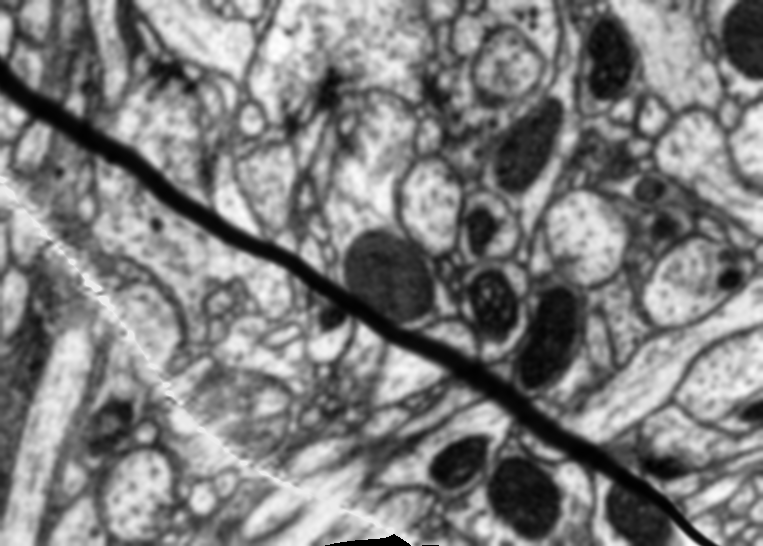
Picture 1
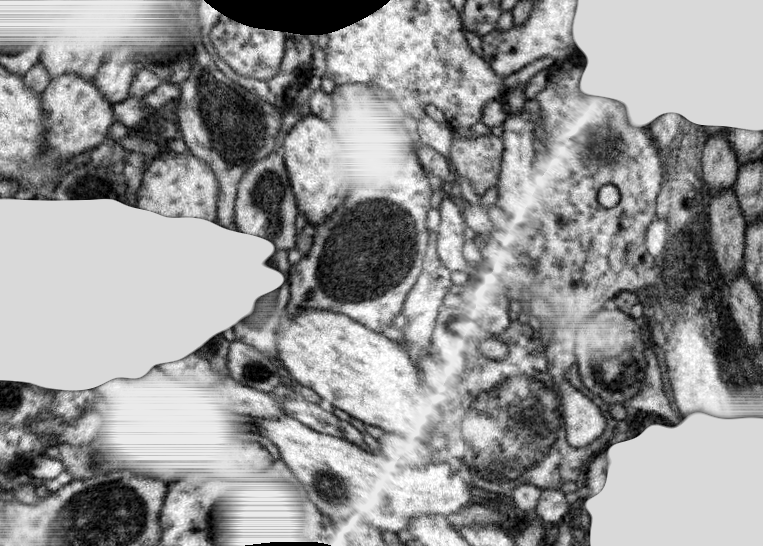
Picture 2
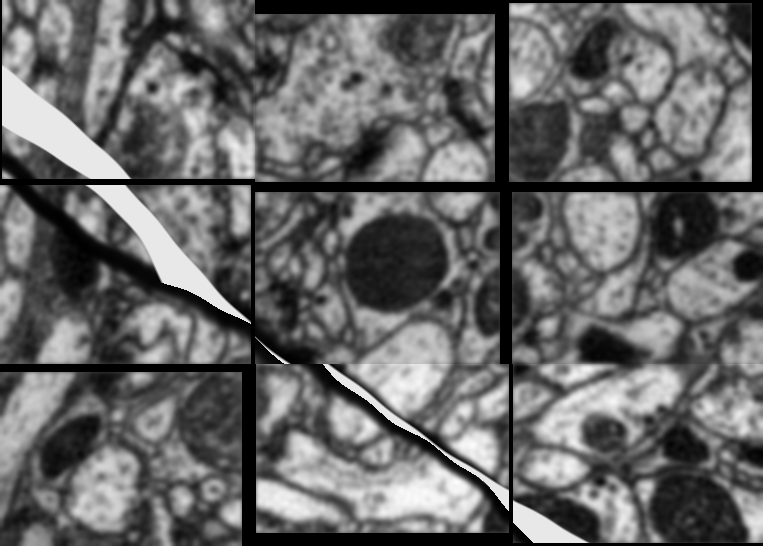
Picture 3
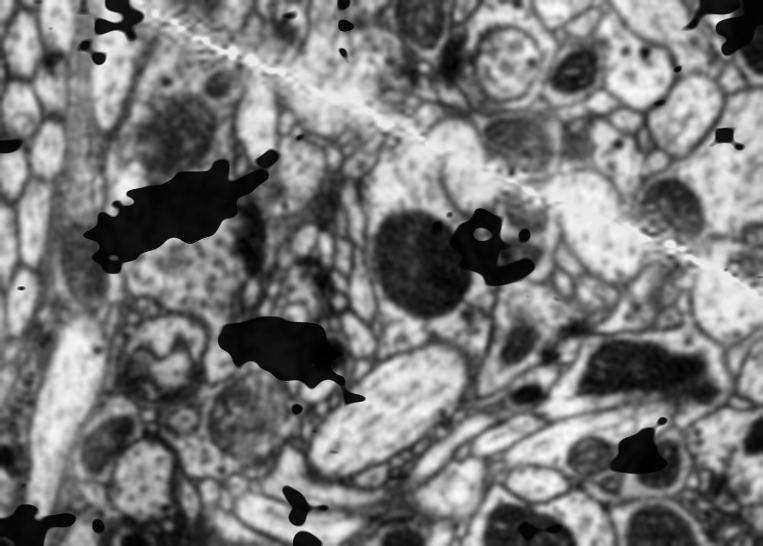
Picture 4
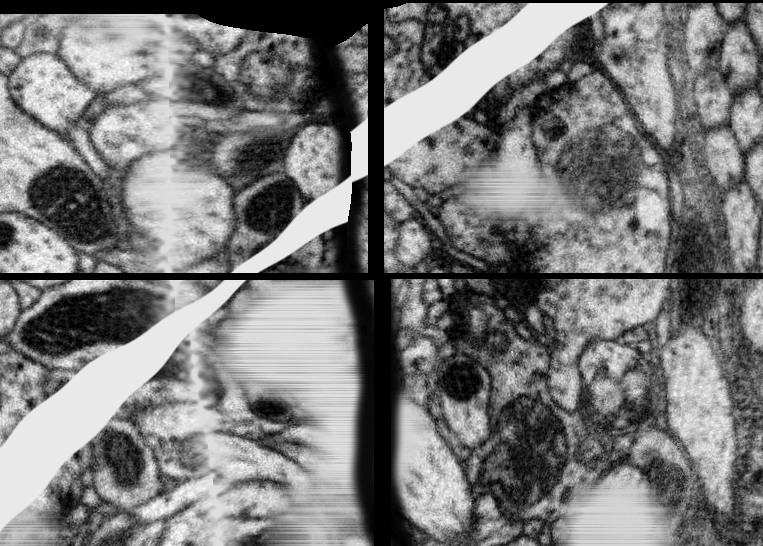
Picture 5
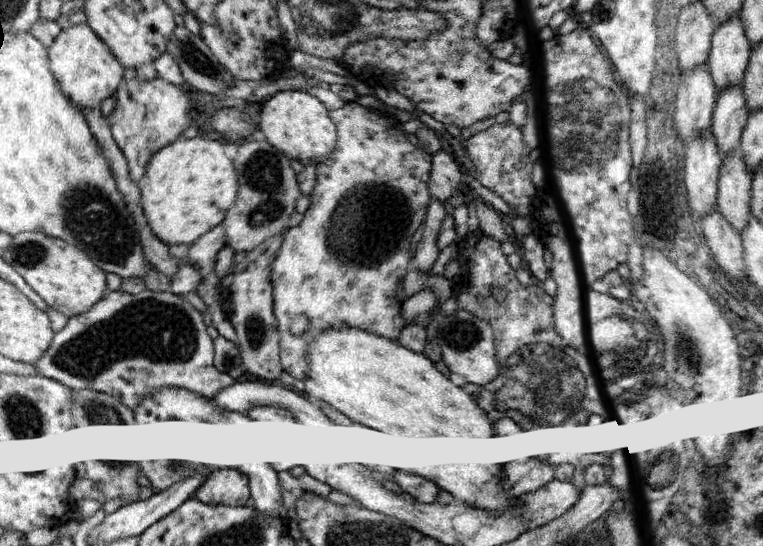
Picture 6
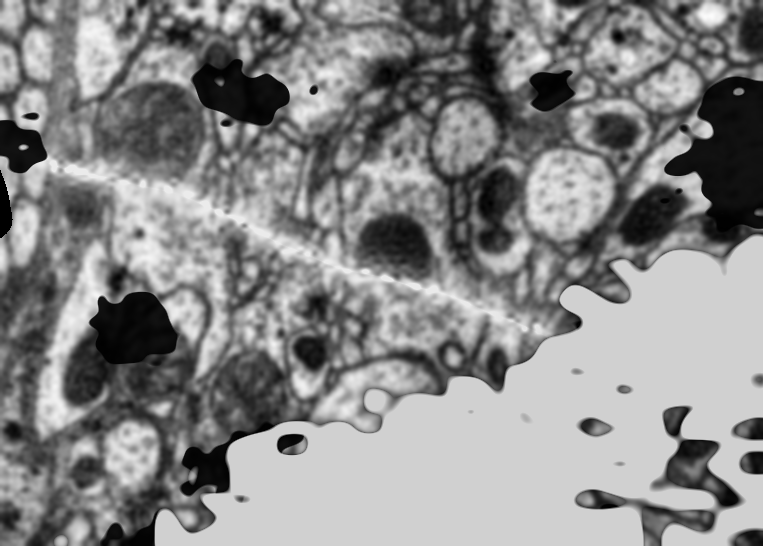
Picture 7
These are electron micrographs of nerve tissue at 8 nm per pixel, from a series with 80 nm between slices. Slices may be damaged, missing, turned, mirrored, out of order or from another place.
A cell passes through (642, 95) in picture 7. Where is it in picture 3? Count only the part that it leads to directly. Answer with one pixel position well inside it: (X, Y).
(687, 116)

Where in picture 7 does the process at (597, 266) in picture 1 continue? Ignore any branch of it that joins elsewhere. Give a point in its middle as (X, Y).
(573, 192)

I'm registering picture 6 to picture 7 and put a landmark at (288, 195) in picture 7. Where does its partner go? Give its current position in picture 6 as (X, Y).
(482, 170)

